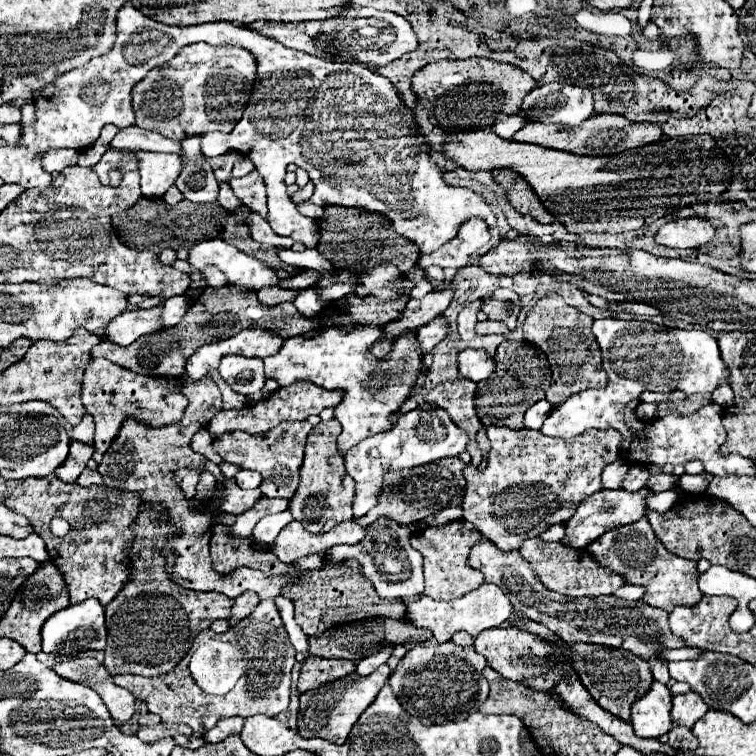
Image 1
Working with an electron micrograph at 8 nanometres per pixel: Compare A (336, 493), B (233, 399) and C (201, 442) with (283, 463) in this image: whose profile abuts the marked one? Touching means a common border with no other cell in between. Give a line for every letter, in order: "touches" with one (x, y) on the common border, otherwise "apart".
A: touches (302, 463)
B: apart
C: touches (215, 451)

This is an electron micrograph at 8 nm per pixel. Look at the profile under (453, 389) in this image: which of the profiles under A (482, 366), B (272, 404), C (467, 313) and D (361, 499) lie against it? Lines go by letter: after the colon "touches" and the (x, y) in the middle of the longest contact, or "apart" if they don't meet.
A: touches (469, 379)
B: apart
C: apart
D: touches (460, 428)

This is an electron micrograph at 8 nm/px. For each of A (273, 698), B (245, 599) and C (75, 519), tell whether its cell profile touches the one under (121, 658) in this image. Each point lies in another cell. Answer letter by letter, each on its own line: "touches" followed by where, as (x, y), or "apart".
A: touches (150, 676)
B: touches (231, 609)
C: touches (129, 560)

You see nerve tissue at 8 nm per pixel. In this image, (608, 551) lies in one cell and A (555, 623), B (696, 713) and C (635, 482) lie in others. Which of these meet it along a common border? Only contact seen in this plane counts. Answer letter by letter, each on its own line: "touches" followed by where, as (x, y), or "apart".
A: touches (654, 606)
B: apart
C: apart

